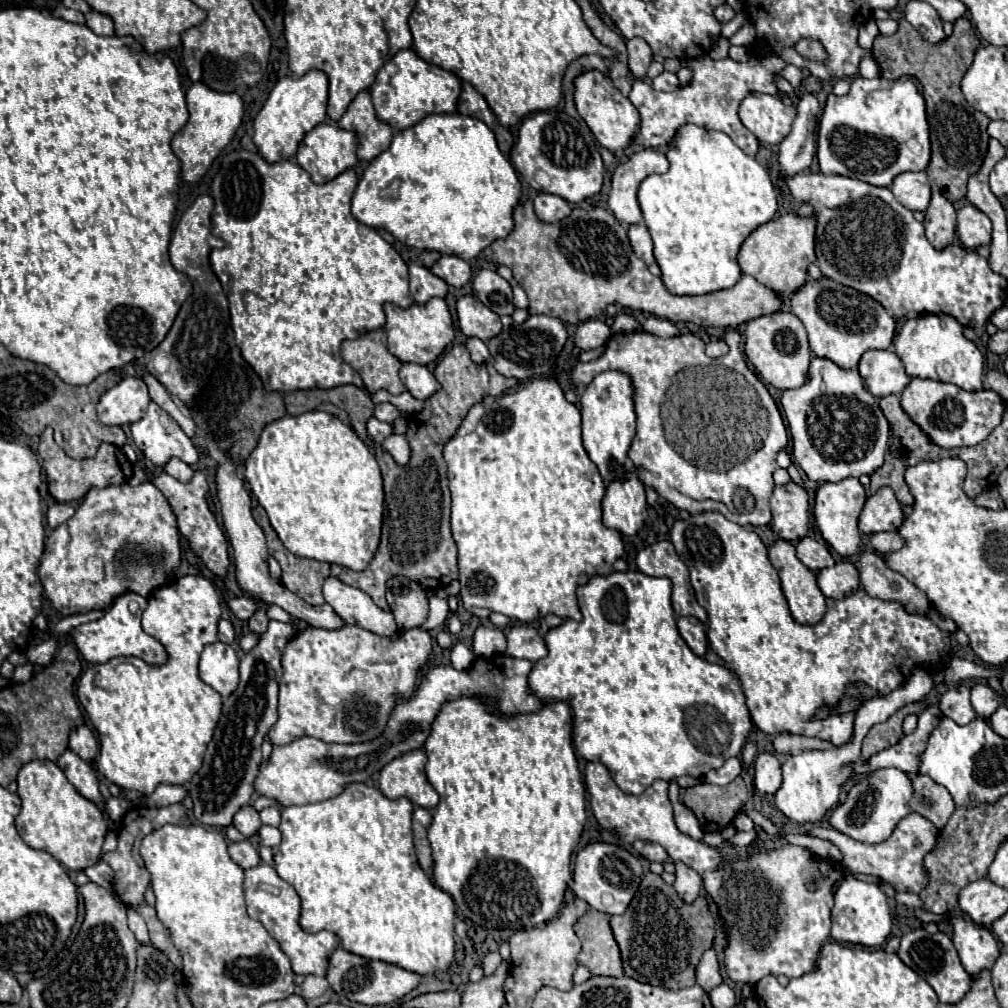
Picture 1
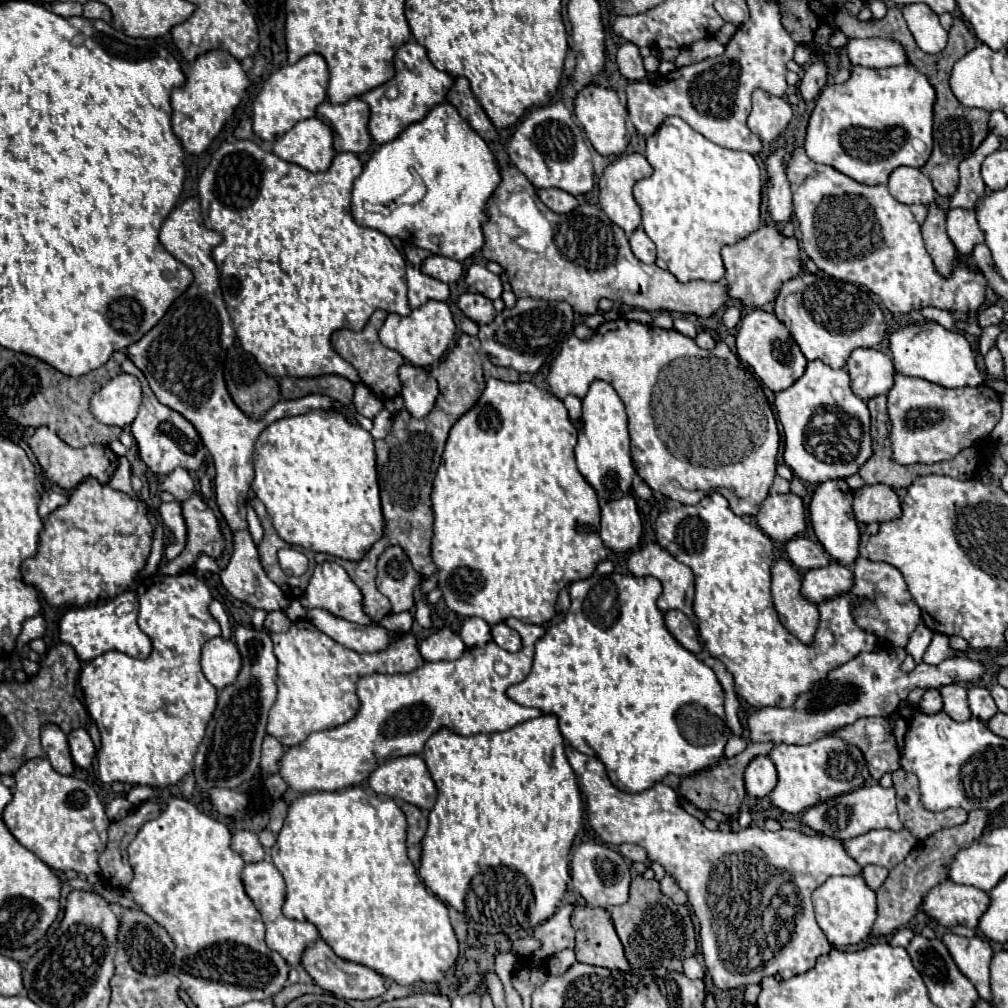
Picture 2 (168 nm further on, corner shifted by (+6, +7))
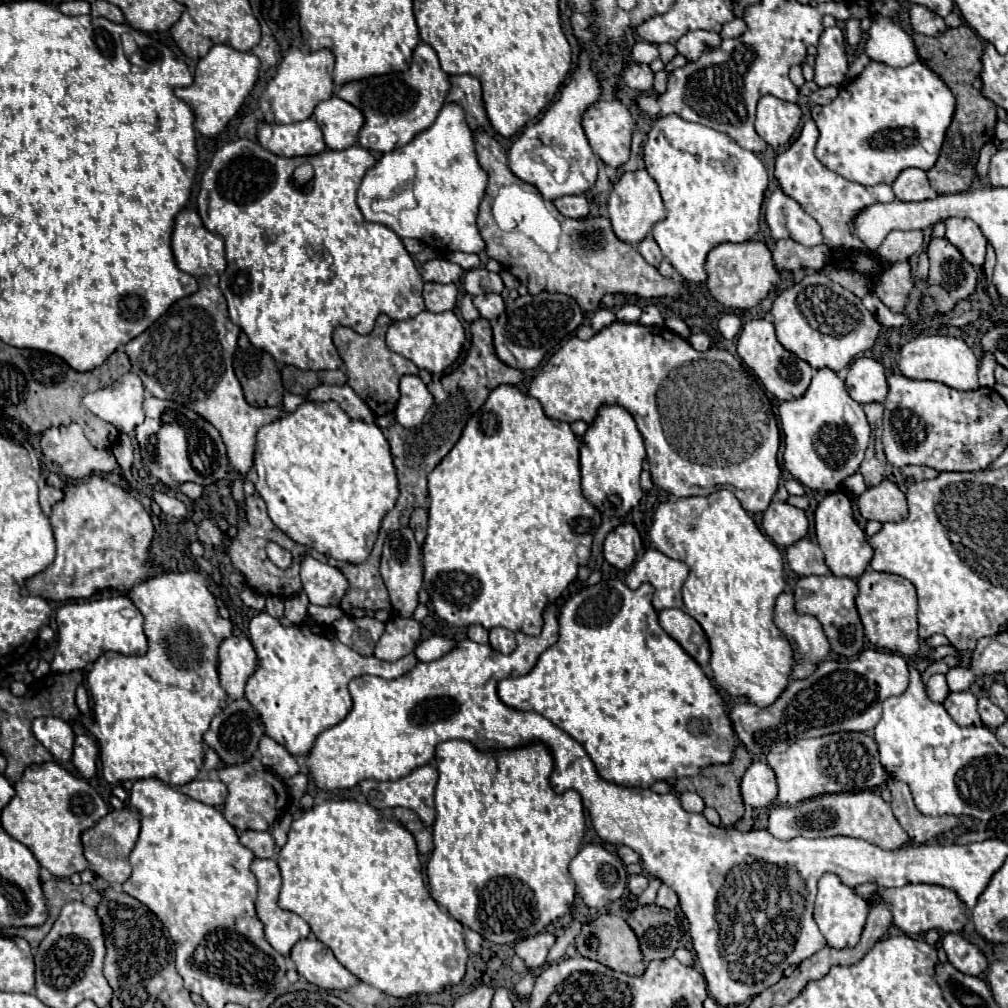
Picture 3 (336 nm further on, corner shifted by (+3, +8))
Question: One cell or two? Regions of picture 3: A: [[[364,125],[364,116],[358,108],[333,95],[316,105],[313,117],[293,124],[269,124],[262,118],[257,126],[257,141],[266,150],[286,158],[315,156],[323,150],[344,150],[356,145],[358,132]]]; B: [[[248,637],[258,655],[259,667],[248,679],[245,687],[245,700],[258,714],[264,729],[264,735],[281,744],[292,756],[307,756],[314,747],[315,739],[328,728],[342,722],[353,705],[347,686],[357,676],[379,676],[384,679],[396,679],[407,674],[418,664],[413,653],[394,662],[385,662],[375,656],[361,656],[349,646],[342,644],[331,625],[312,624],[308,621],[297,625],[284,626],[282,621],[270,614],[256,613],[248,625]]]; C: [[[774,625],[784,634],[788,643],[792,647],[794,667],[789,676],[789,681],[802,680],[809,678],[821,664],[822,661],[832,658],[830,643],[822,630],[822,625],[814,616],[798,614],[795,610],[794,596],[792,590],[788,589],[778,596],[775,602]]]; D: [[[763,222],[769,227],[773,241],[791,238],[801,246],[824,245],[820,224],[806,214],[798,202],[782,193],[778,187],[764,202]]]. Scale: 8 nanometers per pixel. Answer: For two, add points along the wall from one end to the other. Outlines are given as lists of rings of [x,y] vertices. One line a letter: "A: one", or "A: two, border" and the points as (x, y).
A: two, border (313, 117), (321, 129), (323, 141), (327, 148)
B: one
C: one
D: one

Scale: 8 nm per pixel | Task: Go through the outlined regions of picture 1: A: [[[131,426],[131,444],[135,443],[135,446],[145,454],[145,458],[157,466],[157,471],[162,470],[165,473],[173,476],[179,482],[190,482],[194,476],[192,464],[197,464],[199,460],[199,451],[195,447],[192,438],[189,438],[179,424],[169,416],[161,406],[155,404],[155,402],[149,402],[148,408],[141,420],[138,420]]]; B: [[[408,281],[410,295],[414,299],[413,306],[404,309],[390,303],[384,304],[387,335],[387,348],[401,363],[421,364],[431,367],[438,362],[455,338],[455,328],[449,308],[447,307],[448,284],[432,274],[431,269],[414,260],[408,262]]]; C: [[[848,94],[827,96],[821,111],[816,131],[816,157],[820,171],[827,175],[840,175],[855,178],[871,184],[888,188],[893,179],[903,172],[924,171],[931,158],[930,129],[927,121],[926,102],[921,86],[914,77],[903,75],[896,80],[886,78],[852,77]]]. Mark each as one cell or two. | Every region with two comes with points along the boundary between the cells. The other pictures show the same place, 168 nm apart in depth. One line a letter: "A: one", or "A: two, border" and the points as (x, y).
A: two, border (190, 466), (178, 457), (173, 456), (165, 463), (162, 469)
B: two, border (446, 299), (436, 296), (430, 297), (422, 304), (414, 303)
C: one

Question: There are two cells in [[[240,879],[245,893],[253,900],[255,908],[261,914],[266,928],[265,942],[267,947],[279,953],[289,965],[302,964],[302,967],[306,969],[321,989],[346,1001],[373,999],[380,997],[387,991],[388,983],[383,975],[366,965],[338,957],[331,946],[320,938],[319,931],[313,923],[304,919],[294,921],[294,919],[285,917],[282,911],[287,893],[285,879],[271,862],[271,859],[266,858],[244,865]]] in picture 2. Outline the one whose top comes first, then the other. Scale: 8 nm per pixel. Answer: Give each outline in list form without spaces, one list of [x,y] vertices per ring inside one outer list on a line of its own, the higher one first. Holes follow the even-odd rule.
[[[269,858],[255,863],[248,863],[241,870],[240,879],[245,888],[245,893],[253,900],[255,908],[261,914],[266,928],[265,942],[267,947],[279,953],[289,965],[298,966],[302,964],[303,952],[306,951],[308,945],[320,939],[319,931],[310,921],[304,919],[294,921],[294,919],[289,919],[283,914],[282,908],[285,904],[287,891],[285,879],[283,879],[277,867]]]
[[[322,938],[307,946],[302,955],[302,967],[321,989],[346,1001],[373,999],[387,991],[388,983],[383,975],[366,965],[341,959]]]

